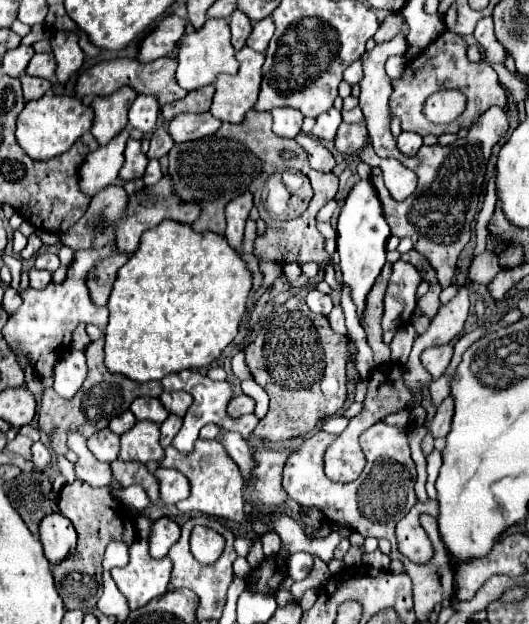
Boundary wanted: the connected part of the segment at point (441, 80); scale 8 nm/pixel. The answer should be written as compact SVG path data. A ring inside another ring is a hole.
M444 31L434 43L430 43L416 59L406 63L404 77L398 81L392 81L394 93L390 97L390 109L392 117L400 117L402 121L402 131L414 131L418 135L442 135L442 133L458 133L462 127L470 127L488 107L498 105L502 109L508 109L508 97L504 87L498 81L496 71L486 63L472 63L466 57L466 47L468 43L450 31ZM444 89L458 89L466 95L466 109L460 119L456 119L452 125L442 125L436 131L430 131L430 125L422 125L422 105L428 99L428 95Z

